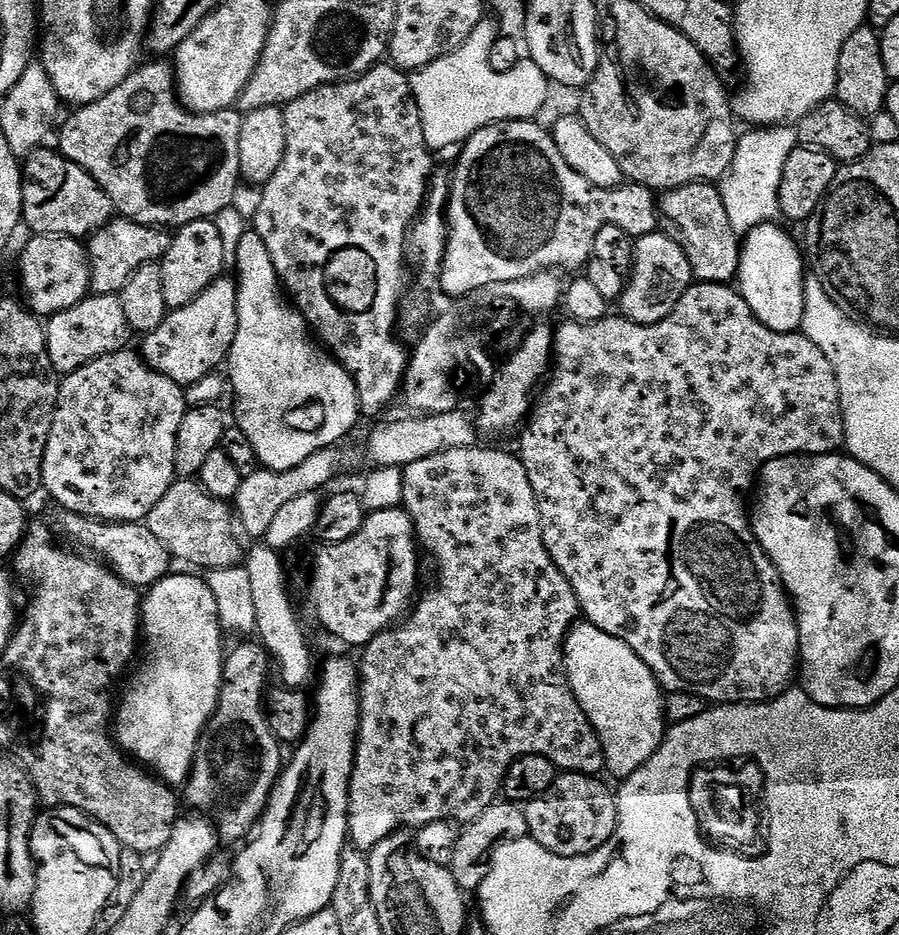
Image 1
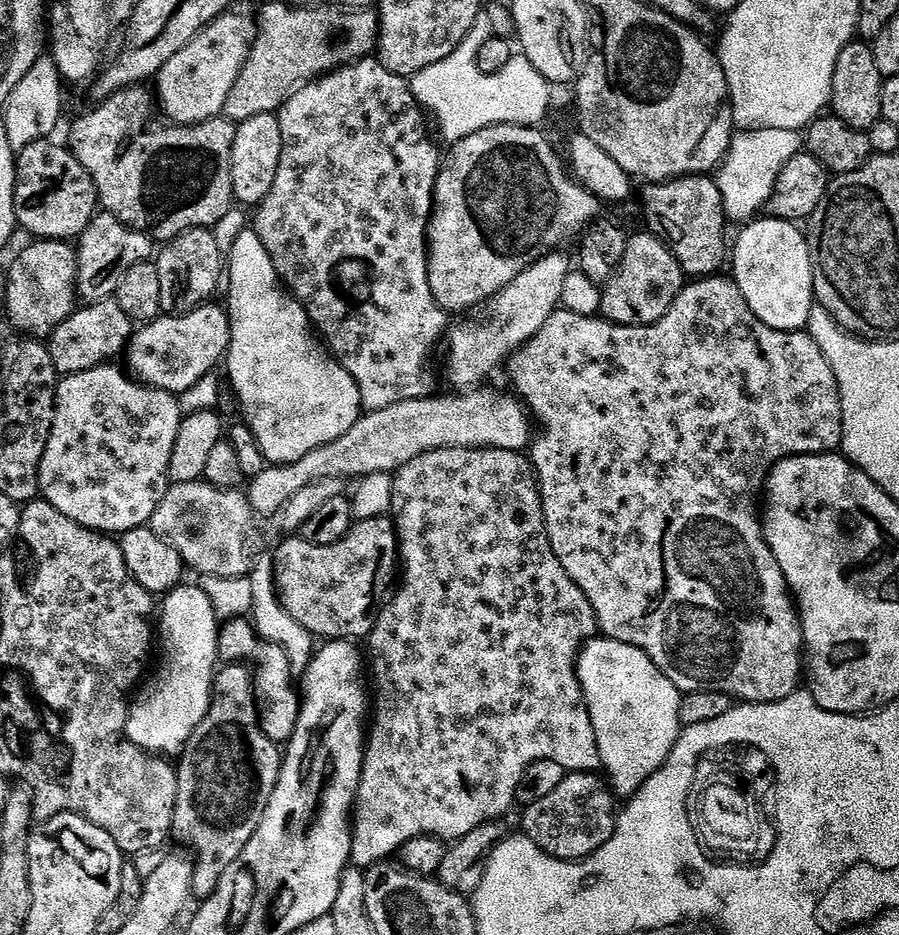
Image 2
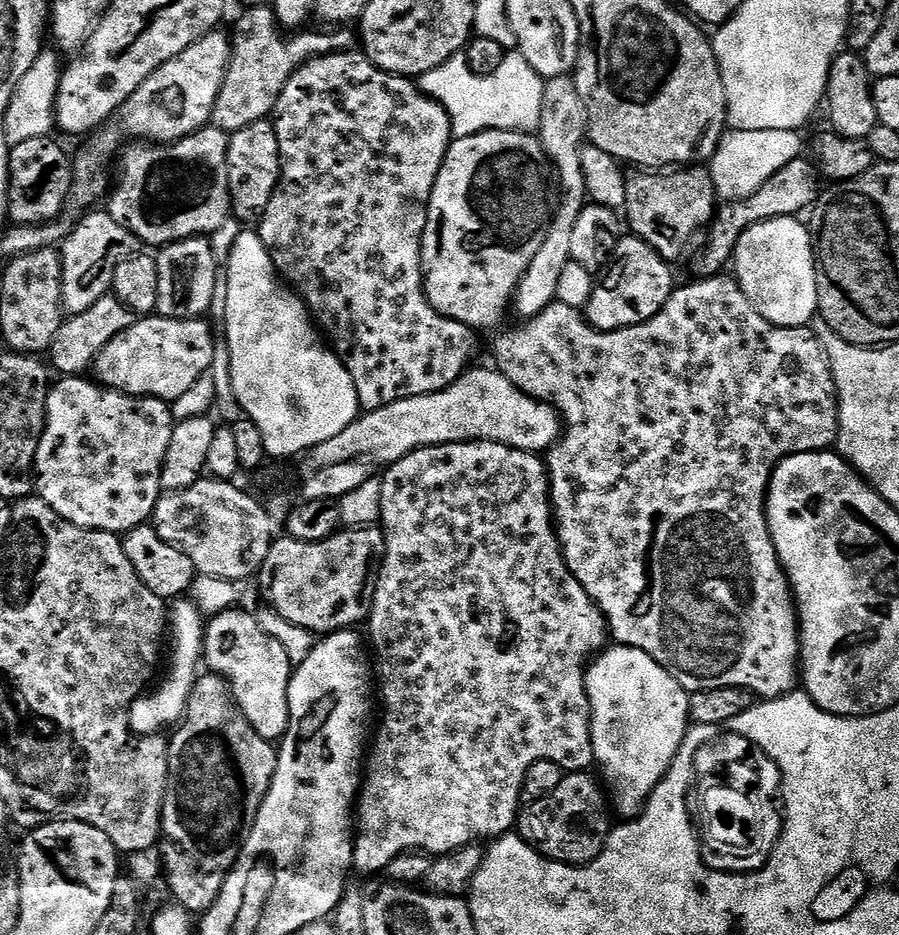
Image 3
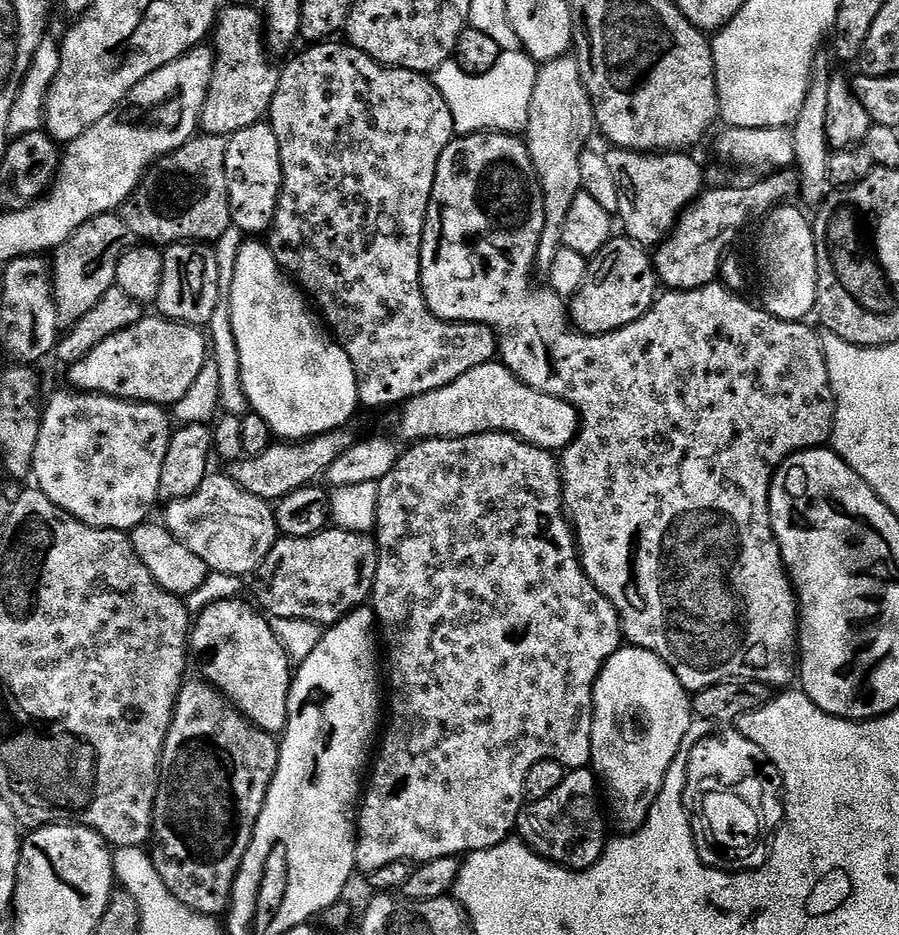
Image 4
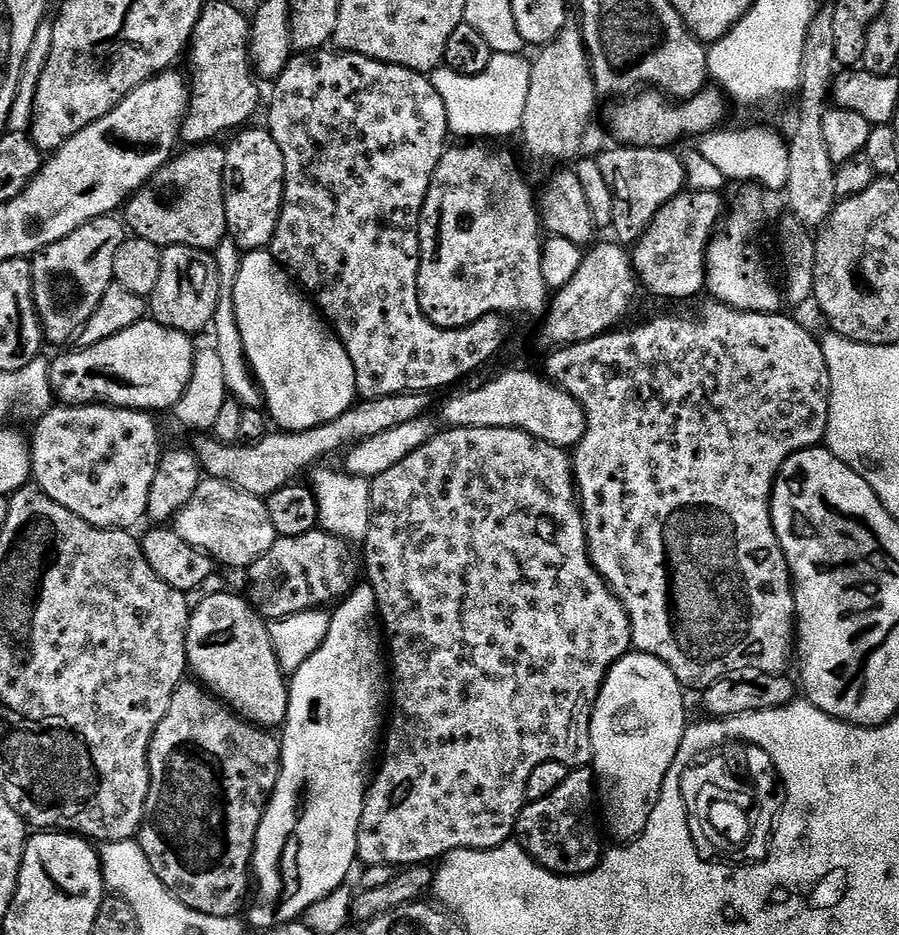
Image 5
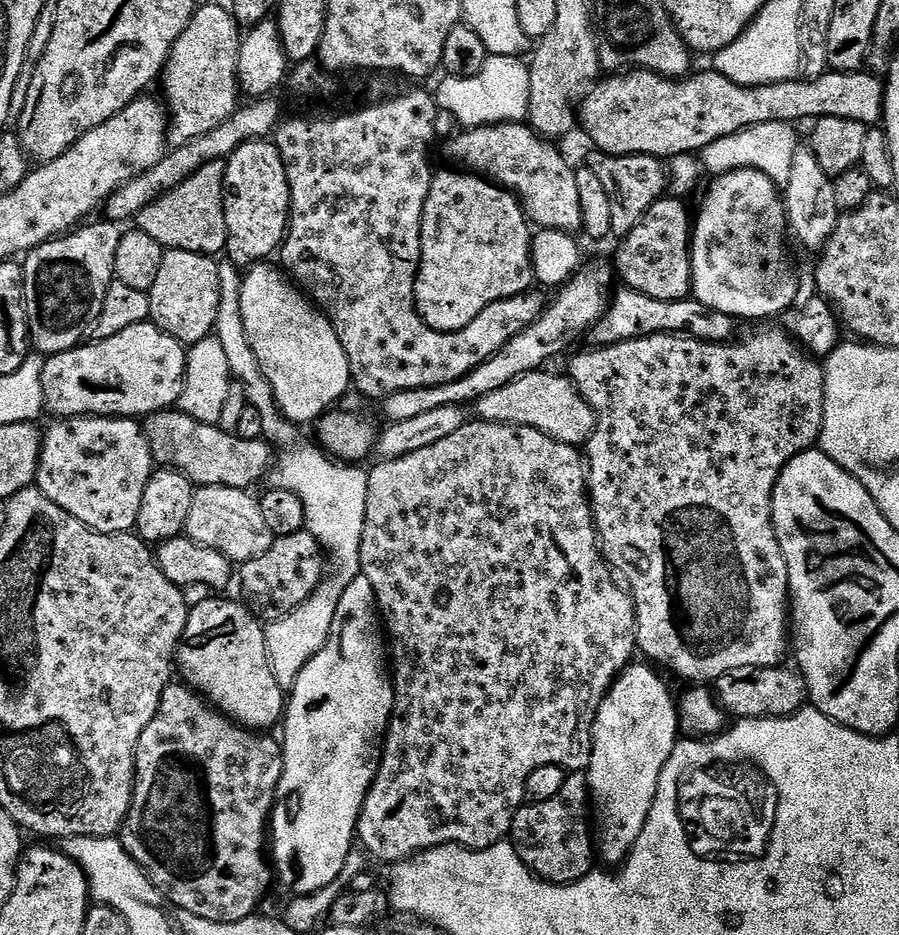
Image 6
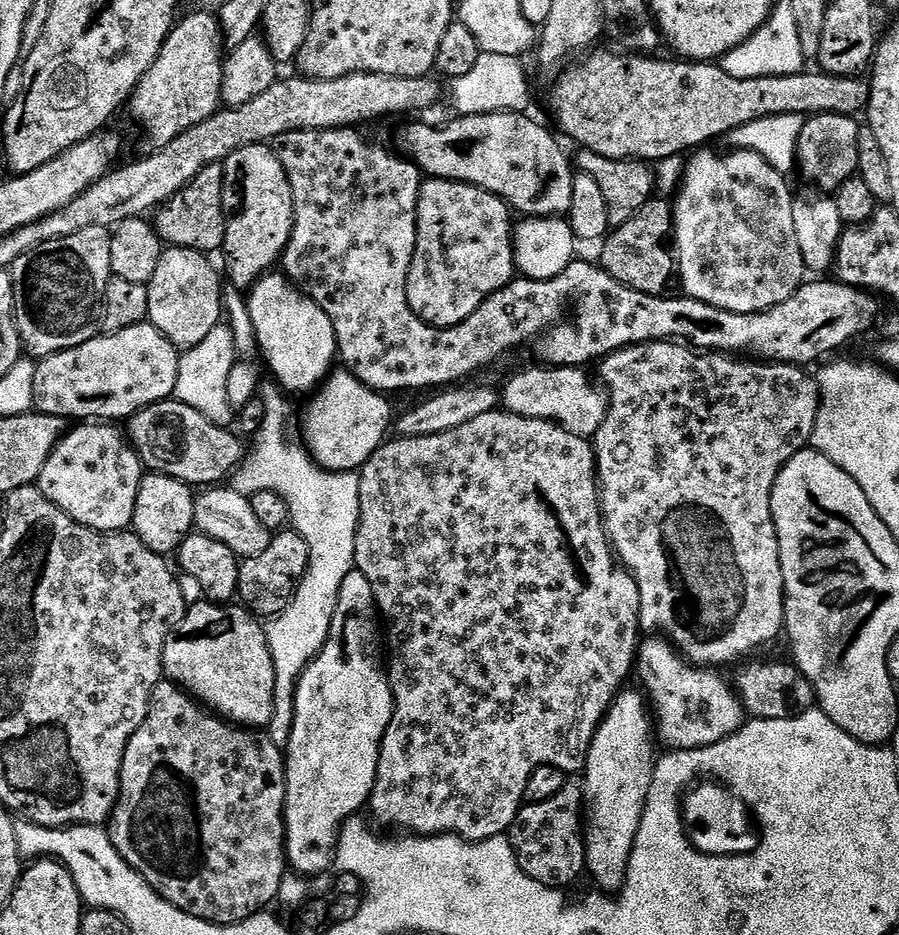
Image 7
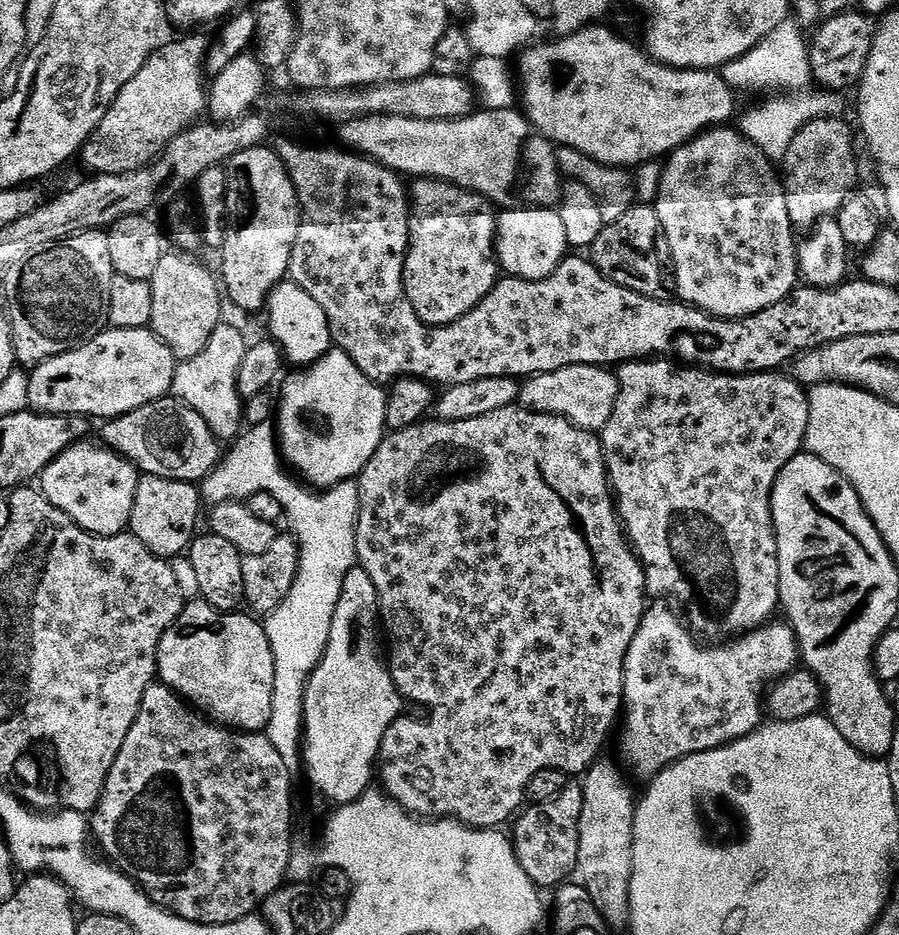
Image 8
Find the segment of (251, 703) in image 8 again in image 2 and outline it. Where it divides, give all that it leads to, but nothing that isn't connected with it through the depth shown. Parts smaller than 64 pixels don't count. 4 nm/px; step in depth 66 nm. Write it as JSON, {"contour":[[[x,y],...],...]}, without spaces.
{"contour":[[[248,618],[229,619],[220,629],[220,637],[216,642],[218,656],[224,662],[243,662],[254,669],[254,687],[256,699],[259,701],[260,725],[274,743],[281,746],[291,741],[294,730],[298,726],[301,693],[292,685],[294,675],[291,672],[290,659],[286,650],[280,645],[272,644],[256,632],[253,622]]]}

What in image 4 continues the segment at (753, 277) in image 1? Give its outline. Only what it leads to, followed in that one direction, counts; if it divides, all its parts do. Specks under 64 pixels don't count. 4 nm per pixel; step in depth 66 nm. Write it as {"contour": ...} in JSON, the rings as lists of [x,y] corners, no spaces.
{"contour":[[[794,204],[777,205],[763,219],[756,258],[763,274],[762,301],[765,311],[782,321],[805,321],[817,300],[817,248],[811,219]]]}

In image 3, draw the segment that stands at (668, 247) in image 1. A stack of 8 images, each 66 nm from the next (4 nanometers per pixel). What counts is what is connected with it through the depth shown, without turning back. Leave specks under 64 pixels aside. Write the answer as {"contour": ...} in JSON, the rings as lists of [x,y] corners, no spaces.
{"contour":[[[631,234],[621,235],[616,241],[614,259],[599,273],[598,283],[582,309],[588,323],[600,332],[613,332],[654,318],[672,297],[672,268],[645,240]]]}

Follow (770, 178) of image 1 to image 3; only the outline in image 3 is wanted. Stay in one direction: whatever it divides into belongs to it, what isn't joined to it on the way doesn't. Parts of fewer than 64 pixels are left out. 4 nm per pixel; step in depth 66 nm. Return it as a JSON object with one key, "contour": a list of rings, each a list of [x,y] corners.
{"contour":[[[738,130],[725,131],[718,142],[711,160],[707,161],[708,173],[716,187],[717,197],[721,201],[741,200],[754,194],[786,162],[797,159],[800,152],[800,135],[797,130]]]}

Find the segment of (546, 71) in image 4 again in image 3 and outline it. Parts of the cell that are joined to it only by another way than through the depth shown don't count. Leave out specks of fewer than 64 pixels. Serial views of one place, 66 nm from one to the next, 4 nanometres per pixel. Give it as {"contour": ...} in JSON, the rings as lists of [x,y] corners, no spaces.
{"contour":[[[571,75],[553,76],[545,83],[542,98],[542,118],[538,129],[540,145],[548,155],[548,164],[556,167],[556,176],[560,179],[560,204],[555,205],[552,222],[548,225],[548,233],[538,250],[538,254],[530,262],[526,274],[520,279],[514,297],[514,312],[520,318],[537,316],[546,306],[556,300],[558,277],[571,261],[570,237],[574,230],[574,222],[578,222],[578,214],[584,209],[589,199],[586,190],[586,178],[582,174],[581,148],[586,144],[588,131],[588,115],[586,106],[576,89],[575,79]]]}

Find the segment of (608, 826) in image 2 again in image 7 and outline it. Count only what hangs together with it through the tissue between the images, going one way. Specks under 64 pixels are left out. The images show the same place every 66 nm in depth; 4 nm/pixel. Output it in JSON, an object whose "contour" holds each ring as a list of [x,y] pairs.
{"contour":[[[565,782],[562,790],[558,790],[554,798],[546,798],[546,802],[525,803],[521,807],[506,833],[506,839],[514,850],[518,866],[522,866],[534,882],[542,882],[542,886],[547,888],[564,890],[567,884],[585,875],[583,811],[583,787],[572,782]]]}

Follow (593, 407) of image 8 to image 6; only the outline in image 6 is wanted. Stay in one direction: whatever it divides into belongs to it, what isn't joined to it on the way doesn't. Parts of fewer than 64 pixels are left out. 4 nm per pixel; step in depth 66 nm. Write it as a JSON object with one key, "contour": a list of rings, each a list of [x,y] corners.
{"contour":[[[549,370],[527,372],[516,380],[475,401],[476,416],[491,424],[521,424],[534,430],[542,430],[550,438],[573,446],[587,445],[596,428],[596,411],[582,398],[567,375],[555,376]]]}

